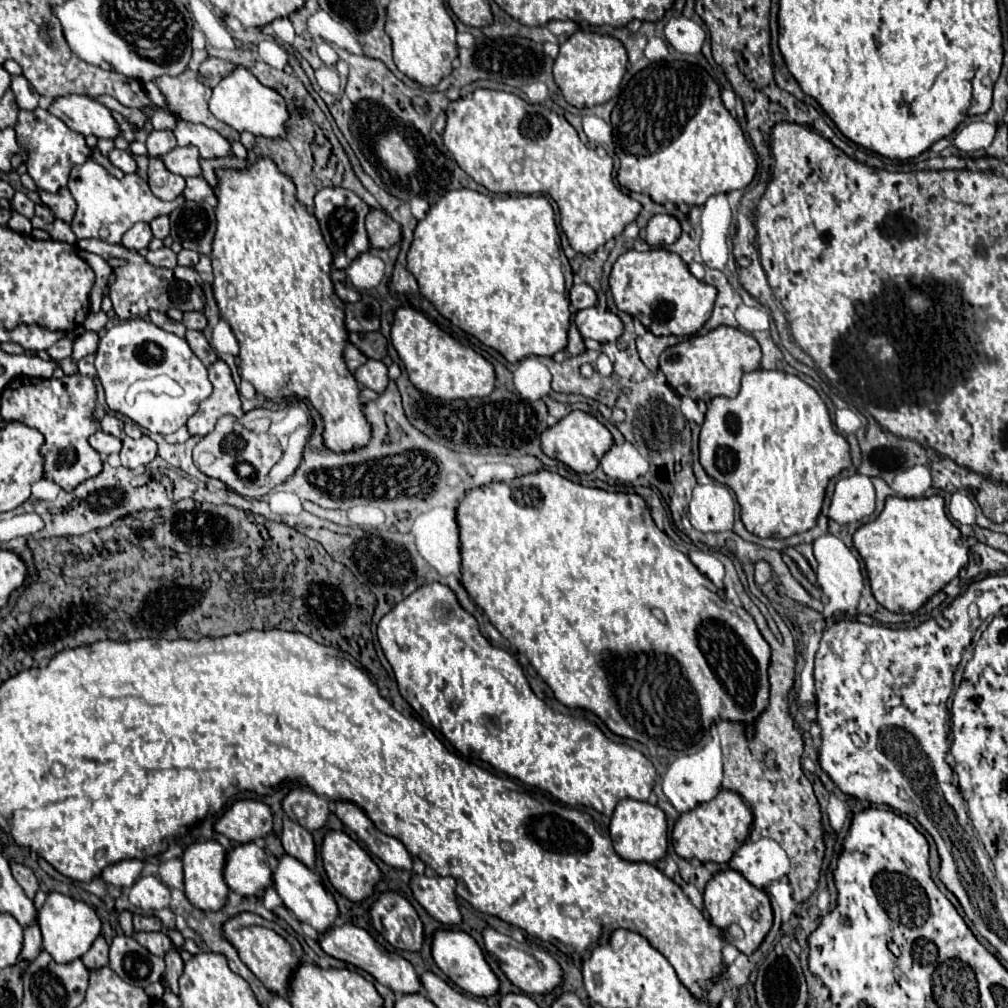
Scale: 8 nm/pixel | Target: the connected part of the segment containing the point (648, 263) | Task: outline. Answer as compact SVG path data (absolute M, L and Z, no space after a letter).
M664 248L646 252L628 250L612 266L610 290L618 310L638 318L646 330L656 336L694 334L710 318L716 288L696 280L682 258Z

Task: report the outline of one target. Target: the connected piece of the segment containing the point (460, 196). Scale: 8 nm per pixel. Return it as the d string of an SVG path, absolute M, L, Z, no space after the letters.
M468 188L446 192L426 214L424 220L418 222L414 230L414 242L408 250L408 270L418 280L422 296L426 296L436 310L450 320L460 330L472 334L482 344L494 348L500 352L508 362L520 362L526 356L554 356L556 352L562 352L568 344L568 326L570 326L570 300L568 300L568 284L570 284L570 264L564 252L560 250L560 236L554 222L554 210L544 195L511 195L511 196L486 196Z

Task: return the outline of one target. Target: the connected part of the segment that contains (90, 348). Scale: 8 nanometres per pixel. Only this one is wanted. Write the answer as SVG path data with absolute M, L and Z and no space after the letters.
M86 332L86 334L82 334L80 338L76 338L76 340L74 340L72 358L78 362L80 358L88 356L90 352L94 352L94 350L98 348L98 340L100 340L98 332Z

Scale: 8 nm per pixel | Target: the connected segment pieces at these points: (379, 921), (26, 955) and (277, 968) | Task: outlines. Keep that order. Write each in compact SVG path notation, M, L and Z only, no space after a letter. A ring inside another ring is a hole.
M382 892L378 896L376 902L372 902L370 906L370 920L372 926L376 928L378 934L384 936L384 940L388 940L394 948L398 950L420 950L422 940L424 940L424 932L422 932L422 922L416 914L416 910L412 908L412 904L402 898L396 892ZM402 928L410 928L412 936L414 936L414 944L406 946L400 940L400 932Z
M36 924L36 926L30 926L24 930L24 948L18 958L26 960L26 962L34 962L40 952L42 952L42 934Z
M240 912L236 916L232 916L230 920L226 920L222 924L222 934L226 936L226 940L230 940L230 944L234 944L240 960L252 970L252 974L272 992L278 992L280 996L284 996L288 992L288 980L292 970L302 962L302 956L298 954L300 944L296 942L296 938L280 934L274 928L270 928L266 924L264 918L252 914L252 912Z

